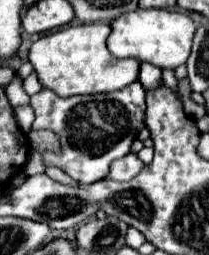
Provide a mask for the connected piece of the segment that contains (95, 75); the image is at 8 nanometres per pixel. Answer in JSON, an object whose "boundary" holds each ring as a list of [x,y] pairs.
{"boundary":[[[87,23],[69,25],[63,31],[41,37],[31,45],[29,61],[39,75],[43,87],[55,91],[61,97],[89,95],[89,93],[111,93],[137,81],[139,61],[117,59],[107,49],[107,37],[111,33],[109,23]]]}

